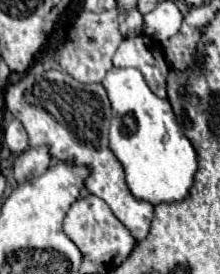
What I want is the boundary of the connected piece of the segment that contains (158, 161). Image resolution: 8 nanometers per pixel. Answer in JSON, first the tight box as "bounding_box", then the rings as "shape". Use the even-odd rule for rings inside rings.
{"bounding_box":[103,68,197,206],"shape":[[[135,68],[109,70],[105,80],[103,80],[103,86],[107,88],[107,94],[111,100],[111,110],[113,110],[111,128],[109,128],[109,148],[125,170],[125,178],[127,178],[127,186],[129,186],[131,194],[137,200],[149,202],[153,206],[163,204],[163,202],[173,204],[173,202],[183,200],[193,186],[193,176],[197,170],[197,156],[195,156],[191,142],[181,134],[177,120],[175,120],[175,114],[171,110],[171,104],[163,98],[157,98],[149,90],[141,72]]]}

